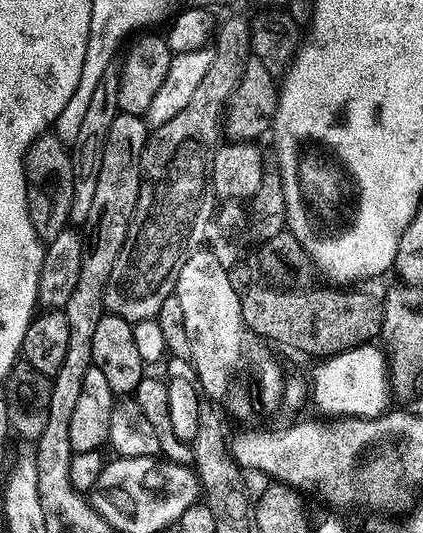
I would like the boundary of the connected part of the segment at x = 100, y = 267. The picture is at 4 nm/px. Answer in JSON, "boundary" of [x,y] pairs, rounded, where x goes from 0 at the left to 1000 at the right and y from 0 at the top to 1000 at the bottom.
{"boundary":[[[277,210],[270,231],[260,231],[255,240],[251,276],[241,283],[241,321],[232,321],[232,351],[222,358],[217,398],[225,407],[222,420],[215,424],[217,439],[203,445],[199,477],[189,488],[184,531],[175,531],[175,546],[168,548],[165,561],[147,582],[156,591],[156,606],[165,606],[165,645],[156,649],[156,674],[147,679],[147,689],[130,707],[121,709],[118,794],[109,794],[109,809],[99,809],[99,816],[80,831],[80,842],[92,850],[123,850],[123,857],[151,857],[151,850],[173,850],[161,829],[165,779],[175,771],[175,756],[184,756],[184,739],[194,734],[194,711],[203,696],[220,690],[222,614],[232,614],[232,598],[251,587],[246,540],[260,507],[270,503],[270,486],[279,486],[279,471],[288,471],[303,420],[326,381],[331,349],[326,291],[340,281],[352,248],[355,236],[348,225],[317,212]]]}

